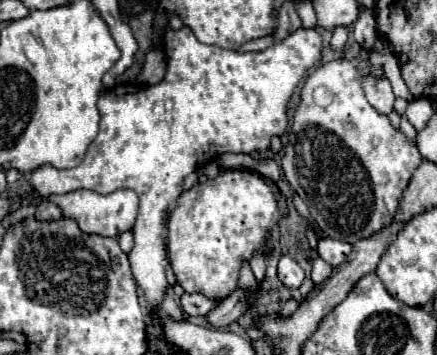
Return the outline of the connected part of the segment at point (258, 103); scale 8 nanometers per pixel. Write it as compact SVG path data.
M189 27L165 33L165 53L167 53L167 73L159 85L145 89L131 89L127 85L117 85L99 97L97 109L101 113L99 133L91 141L81 165L75 169L55 169L43 165L31 173L31 185L41 197L53 193L71 193L77 189L89 189L101 195L111 193L111 187L127 187L139 195L139 213L135 221L135 245L129 253L129 263L137 287L143 293L143 303L147 309L157 311L165 291L165 211L175 207L179 193L183 191L183 179L209 163L211 159L233 151L251 153L265 151L273 135L283 135L287 129L287 101L303 75L313 69L321 59L321 35L315 29L297 29L287 39L277 45L267 47L259 53L237 53L223 47L203 45L195 39Z

